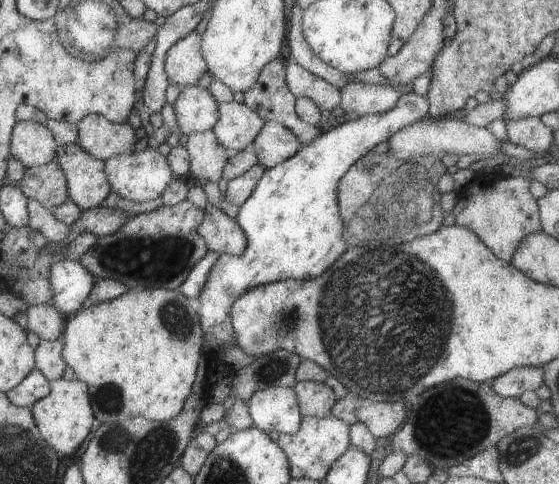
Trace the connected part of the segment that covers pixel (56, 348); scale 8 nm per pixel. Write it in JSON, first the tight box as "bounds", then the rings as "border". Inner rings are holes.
{"bounds":[34,340,66,381],"border":[[[39,340],[34,349],[34,367],[39,370],[48,381],[62,377],[66,363],[61,357],[63,342],[59,340]]]}

